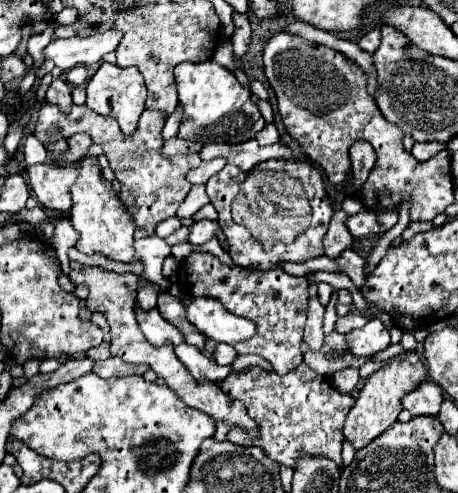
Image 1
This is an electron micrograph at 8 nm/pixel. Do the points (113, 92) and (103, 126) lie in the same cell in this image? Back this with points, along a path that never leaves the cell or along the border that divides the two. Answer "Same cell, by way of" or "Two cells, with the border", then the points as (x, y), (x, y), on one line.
Two cells, with the border (86, 105), (99, 115), (115, 119), (121, 131), (128, 136), (134, 135), (134, 132), (137, 132), (138, 122), (146, 108)

